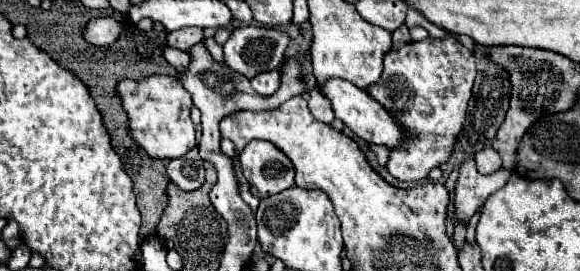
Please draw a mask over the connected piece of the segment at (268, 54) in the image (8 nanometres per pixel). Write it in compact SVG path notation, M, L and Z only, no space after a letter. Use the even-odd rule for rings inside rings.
M241 26L223 44L223 60L231 70L255 78L261 72L281 68L287 44L287 34L277 28Z

